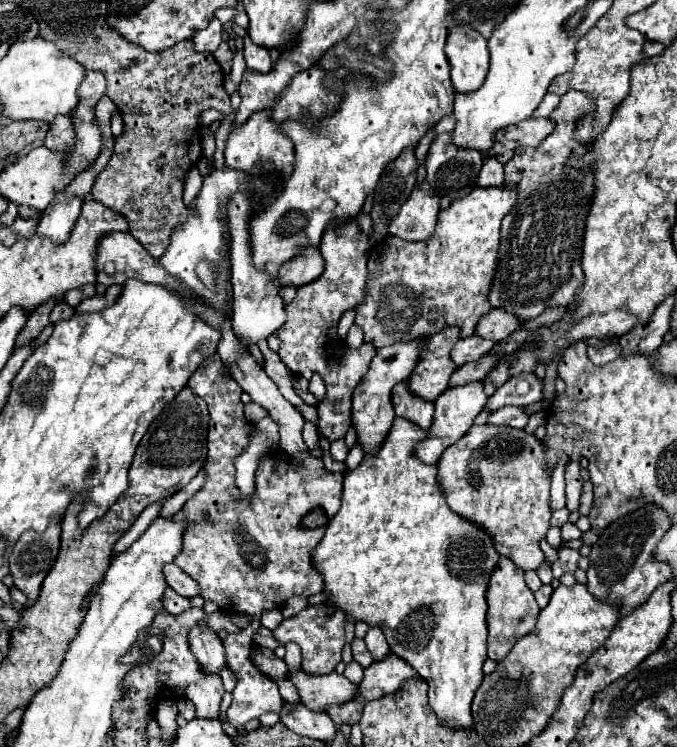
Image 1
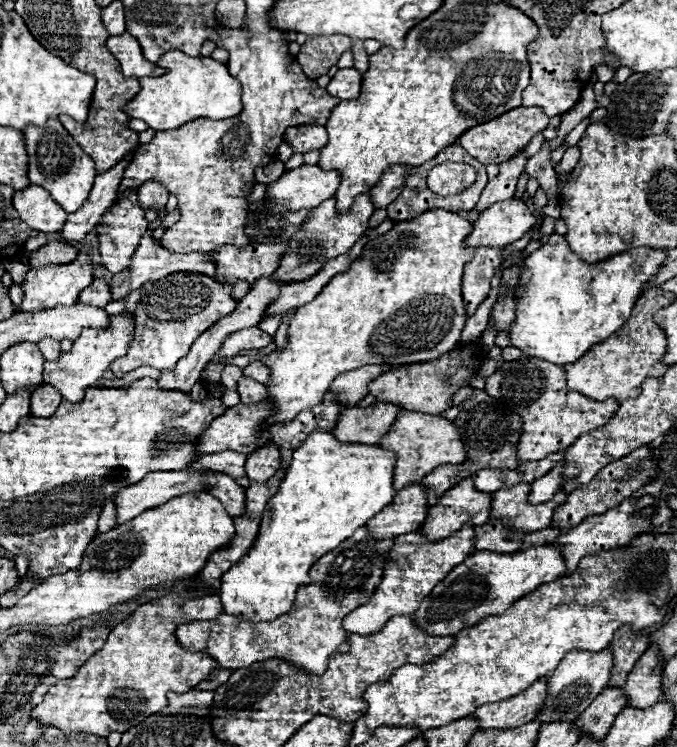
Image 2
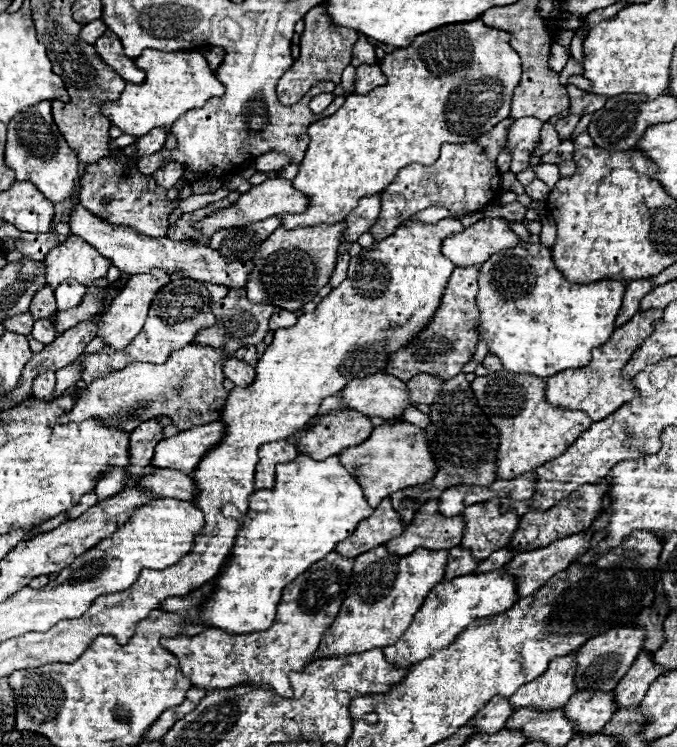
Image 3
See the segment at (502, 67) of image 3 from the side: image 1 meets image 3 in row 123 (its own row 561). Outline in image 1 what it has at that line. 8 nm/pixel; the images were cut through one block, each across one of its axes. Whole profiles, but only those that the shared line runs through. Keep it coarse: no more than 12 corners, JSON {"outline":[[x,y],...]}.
{"outline":[[394,418],[314,564],[472,730],[502,558]]}

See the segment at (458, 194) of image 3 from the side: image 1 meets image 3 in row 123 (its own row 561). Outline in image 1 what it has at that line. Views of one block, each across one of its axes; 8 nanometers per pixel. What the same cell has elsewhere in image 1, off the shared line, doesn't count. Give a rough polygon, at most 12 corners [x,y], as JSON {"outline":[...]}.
{"outline":[[502,558],[490,576],[488,658],[500,662],[536,626],[524,570]]}

